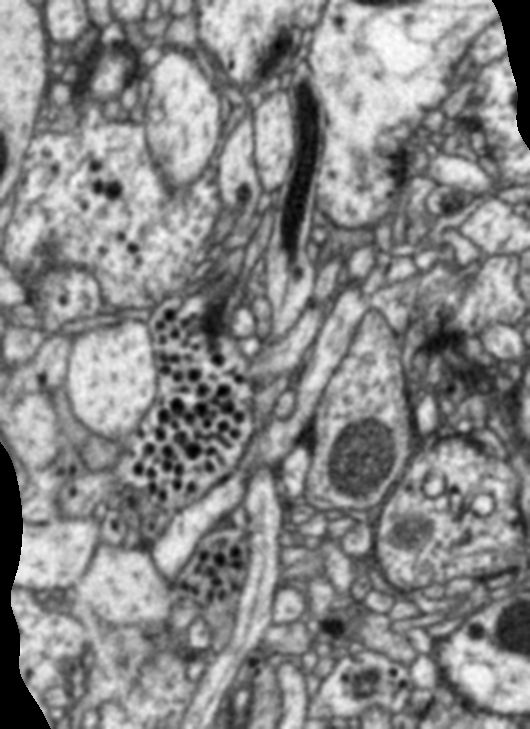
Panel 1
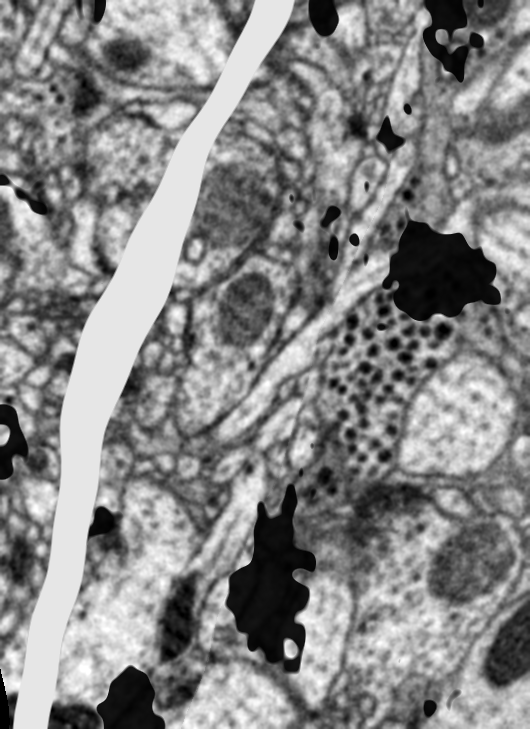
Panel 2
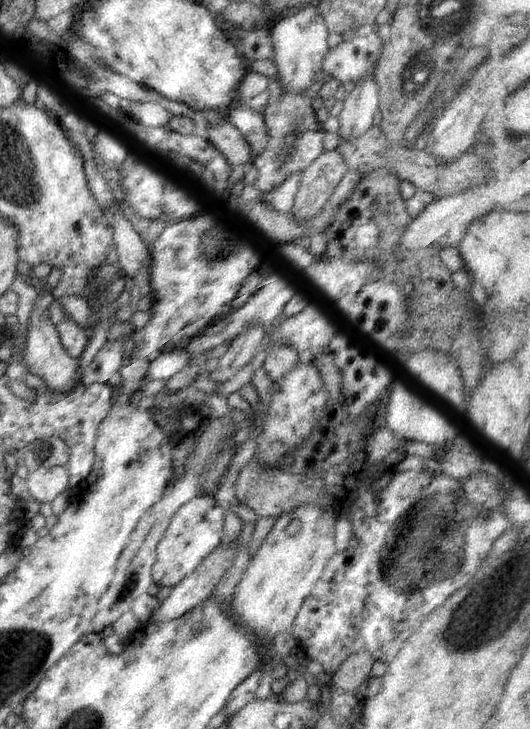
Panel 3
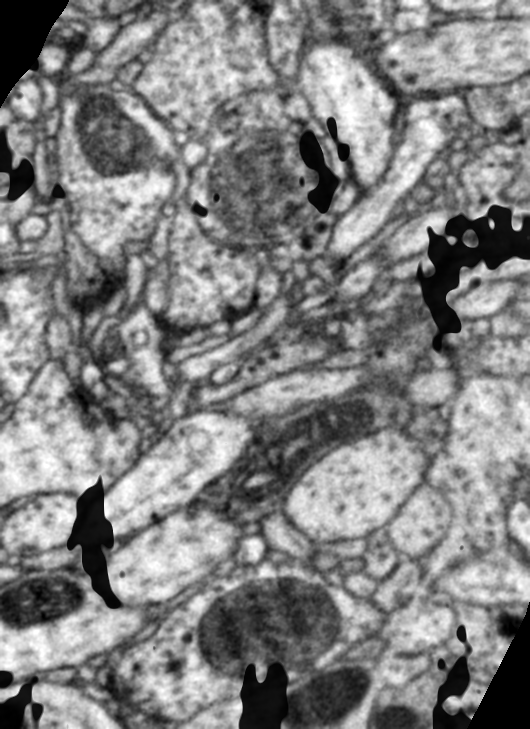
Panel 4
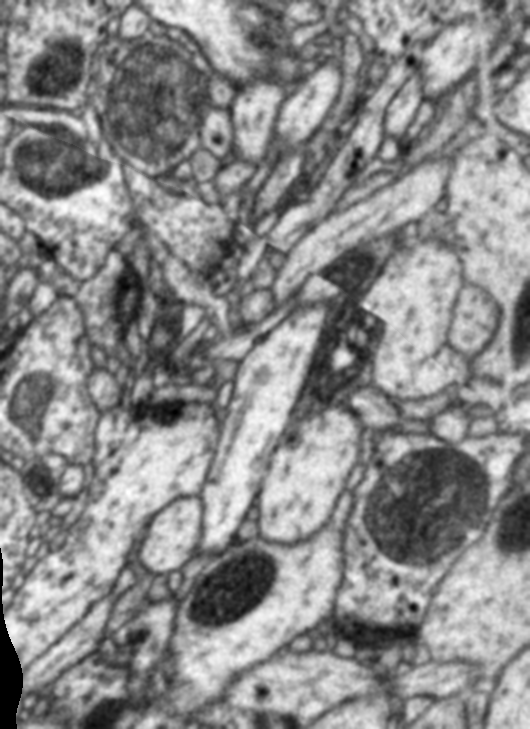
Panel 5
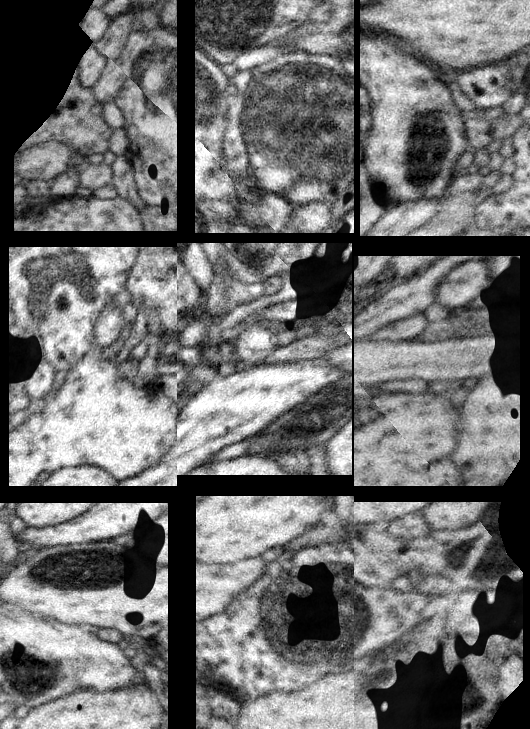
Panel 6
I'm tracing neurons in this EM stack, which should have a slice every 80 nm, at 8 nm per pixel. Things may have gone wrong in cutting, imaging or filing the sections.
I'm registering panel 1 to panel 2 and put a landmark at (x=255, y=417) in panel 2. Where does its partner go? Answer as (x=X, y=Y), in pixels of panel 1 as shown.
(x=310, y=364)

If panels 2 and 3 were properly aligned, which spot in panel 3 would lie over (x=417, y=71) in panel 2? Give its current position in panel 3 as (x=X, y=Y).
(x=373, y=91)

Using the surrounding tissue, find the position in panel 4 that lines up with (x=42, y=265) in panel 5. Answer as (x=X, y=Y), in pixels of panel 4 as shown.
(x=57, y=222)

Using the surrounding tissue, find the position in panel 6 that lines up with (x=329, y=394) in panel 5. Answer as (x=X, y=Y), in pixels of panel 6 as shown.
(x=266, y=455)

